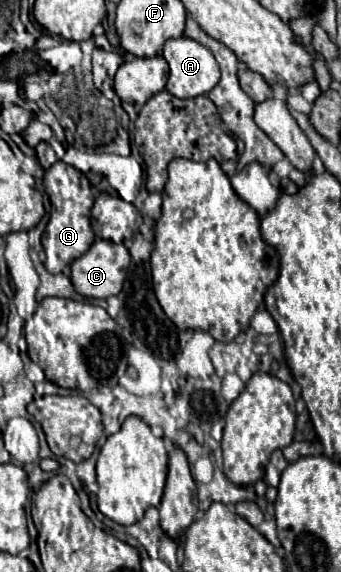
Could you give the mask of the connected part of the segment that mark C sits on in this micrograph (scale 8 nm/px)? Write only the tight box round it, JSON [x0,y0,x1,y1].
[70,240,130,298]

